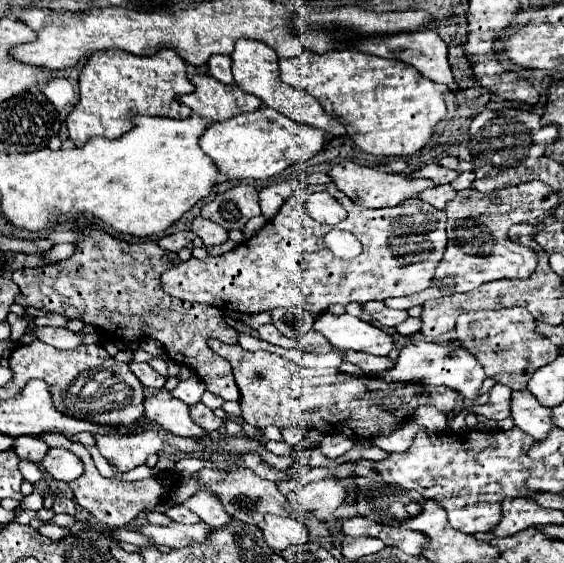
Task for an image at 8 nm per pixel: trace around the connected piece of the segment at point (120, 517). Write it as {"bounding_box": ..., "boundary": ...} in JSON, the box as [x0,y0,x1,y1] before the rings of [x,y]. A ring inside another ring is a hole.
{"bounding_box":[36,432,180,528],"boundary":[[[48,432],[48,434],[42,434],[42,436],[36,436],[40,438],[42,442],[46,442],[50,448],[68,448],[70,452],[74,452],[82,462],[84,462],[84,472],[80,478],[69,483],[72,492],[74,492],[74,498],[76,502],[86,508],[88,512],[92,512],[92,516],[108,526],[108,528],[122,528],[126,526],[130,520],[134,520],[140,512],[152,512],[156,508],[156,504],[160,504],[162,500],[166,500],[172,492],[172,488],[176,488],[180,484],[180,476],[170,472],[170,476],[150,476],[146,480],[140,480],[140,482],[124,482],[124,480],[116,480],[116,478],[104,478],[96,466],[94,466],[94,460],[88,452],[88,448],[82,444],[82,442],[74,442],[70,438],[66,438],[64,434],[60,432]]]}

